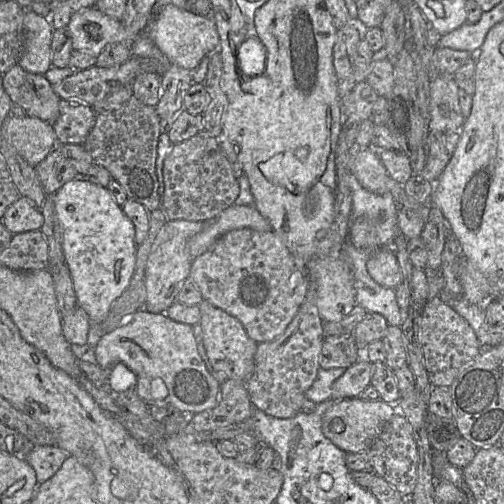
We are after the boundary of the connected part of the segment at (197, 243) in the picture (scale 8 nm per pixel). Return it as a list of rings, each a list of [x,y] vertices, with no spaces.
[[[231,205],[212,221],[206,222],[205,228],[189,240],[189,252],[194,260],[221,236],[232,230],[250,228],[259,232],[272,231],[269,222],[258,212],[254,206]]]

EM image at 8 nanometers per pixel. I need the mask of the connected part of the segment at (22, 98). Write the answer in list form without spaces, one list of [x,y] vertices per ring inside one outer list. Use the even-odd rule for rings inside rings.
[[[16,64],[2,75],[2,81],[11,101],[21,106],[27,116],[51,124],[58,118],[61,98],[44,75],[30,73]]]

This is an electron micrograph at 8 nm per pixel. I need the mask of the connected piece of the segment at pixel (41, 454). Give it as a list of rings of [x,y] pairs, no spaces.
[[[34,445],[23,457],[35,470],[38,484],[51,478],[70,453],[58,446]]]

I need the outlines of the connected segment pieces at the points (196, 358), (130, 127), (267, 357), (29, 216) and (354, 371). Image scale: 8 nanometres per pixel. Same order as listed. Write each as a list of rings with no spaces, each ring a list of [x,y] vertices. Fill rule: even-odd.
[[[139,309],[115,330],[105,333],[94,349],[97,364],[105,372],[113,373],[118,364],[124,364],[135,374],[135,392],[148,406],[175,408],[184,414],[194,415],[211,409],[218,403],[221,384],[206,369],[198,353],[192,326],[175,322],[165,313]],[[155,378],[162,379],[168,389],[168,395],[163,400],[154,400],[150,394],[150,384]]]
[[[134,95],[119,109],[100,112],[84,147],[94,164],[106,168],[125,190],[127,197],[141,203],[148,212],[161,207],[156,160],[161,122],[156,108],[147,106]]]
[[[309,282],[306,298],[286,330],[272,341],[257,344],[254,370],[245,382],[255,409],[280,419],[291,418],[301,411],[305,393],[320,369],[319,356],[324,339],[316,286]]]
[[[21,196],[12,203],[2,218],[5,227],[12,233],[41,229],[44,217],[28,198]]]
[[[362,357],[347,368],[344,374],[332,385],[332,398],[336,401],[358,398],[371,384],[373,363]]]

